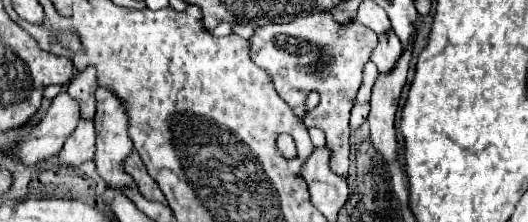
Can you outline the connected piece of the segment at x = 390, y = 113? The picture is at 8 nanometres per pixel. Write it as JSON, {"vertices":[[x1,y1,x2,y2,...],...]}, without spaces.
{"vertices":[[412,49,404,51,398,65,388,75,378,75,370,99,370,115,368,115,370,139,374,149,386,159,388,165,398,161,398,137,394,123,396,123,400,93,406,83,410,53]]}

